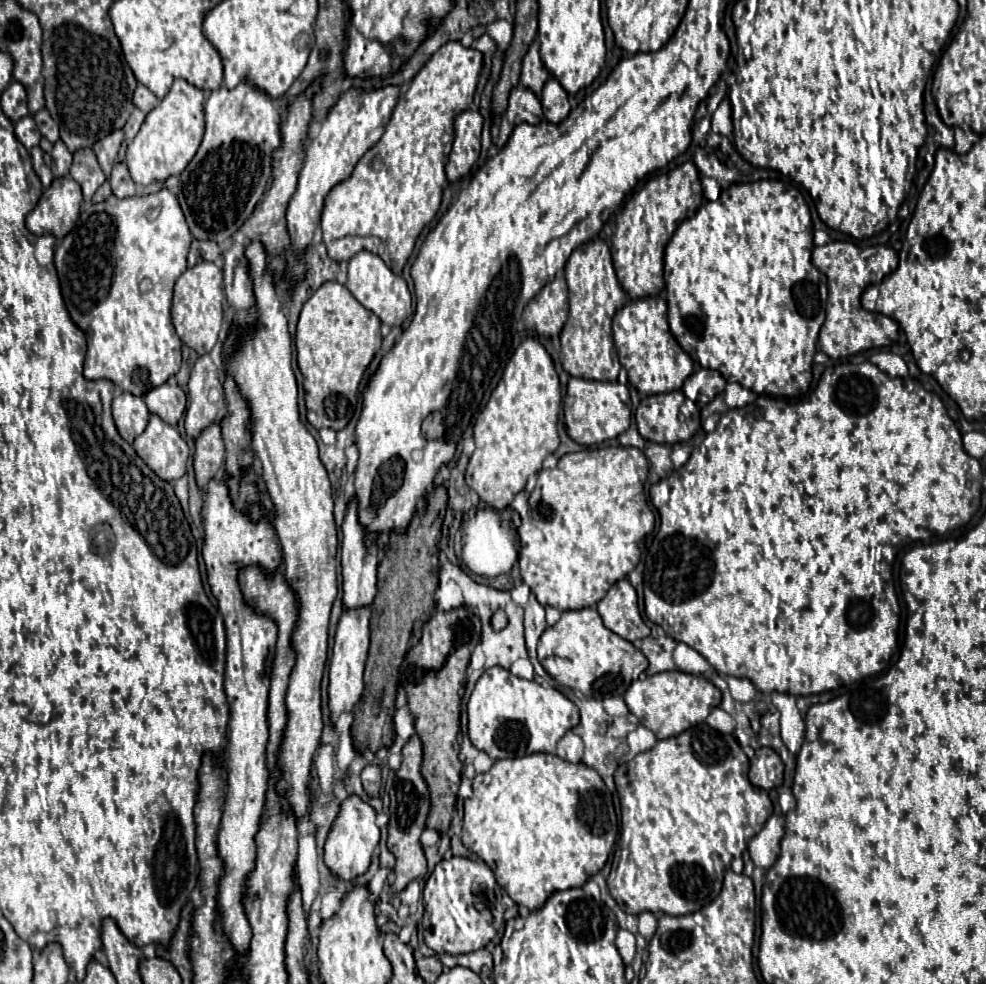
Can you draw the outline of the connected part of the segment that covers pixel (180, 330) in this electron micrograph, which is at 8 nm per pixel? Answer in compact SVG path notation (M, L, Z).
M202 261L196 263L194 267L186 269L174 287L174 303L172 303L172 323L176 327L178 337L192 347L198 355L210 353L214 343L220 337L222 325L224 325L224 311L222 311L222 271L210 263Z

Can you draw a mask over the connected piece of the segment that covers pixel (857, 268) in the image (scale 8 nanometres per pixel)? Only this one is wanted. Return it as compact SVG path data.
M830 241L824 247L814 247L812 263L818 271L826 273L828 300L826 321L820 329L822 339L832 339L848 353L860 353L868 349L888 347L898 339L898 323L882 313L870 313L860 305L862 291L870 285L881 283L898 264L898 253L888 245L860 248L846 241Z

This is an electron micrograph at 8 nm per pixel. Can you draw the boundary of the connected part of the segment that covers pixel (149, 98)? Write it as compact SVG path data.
M138 85L138 89L134 91L134 105L138 109L142 109L144 113L150 113L160 101L156 99L156 95L152 95L144 85Z

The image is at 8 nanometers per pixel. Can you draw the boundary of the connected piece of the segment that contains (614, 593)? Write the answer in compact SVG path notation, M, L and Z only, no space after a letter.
M622 579L608 589L604 599L598 601L598 613L604 625L626 641L644 639L650 635L650 629L638 611L636 589L628 579Z

